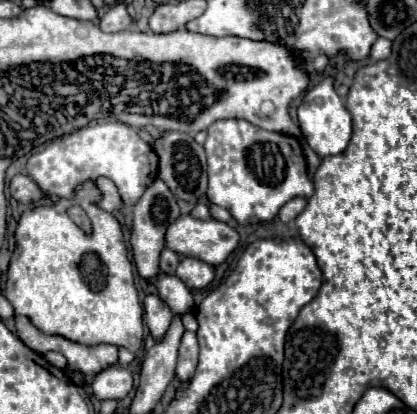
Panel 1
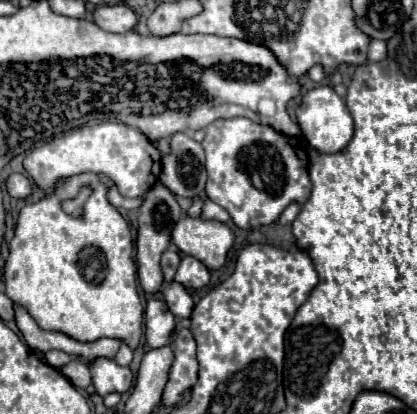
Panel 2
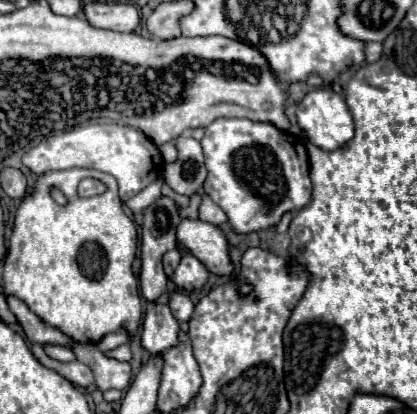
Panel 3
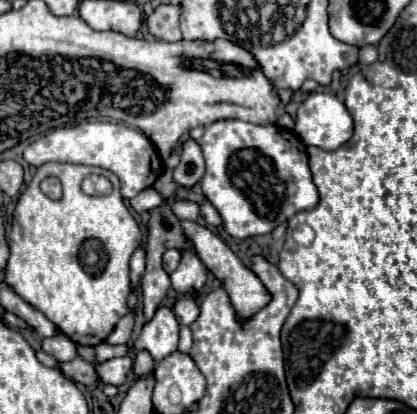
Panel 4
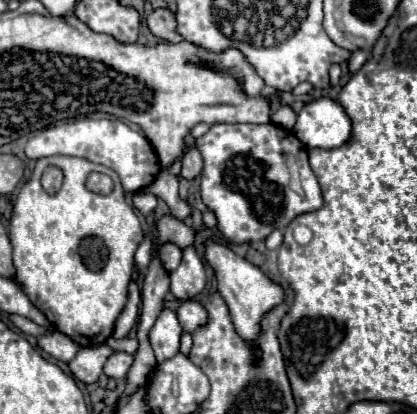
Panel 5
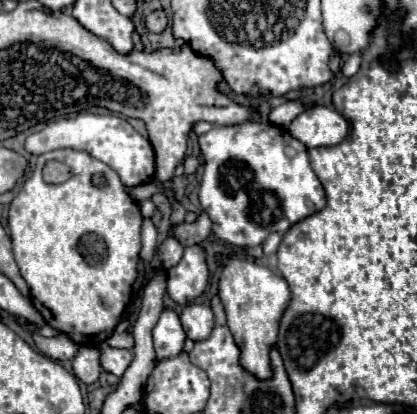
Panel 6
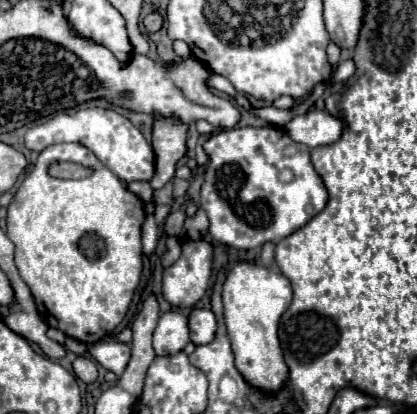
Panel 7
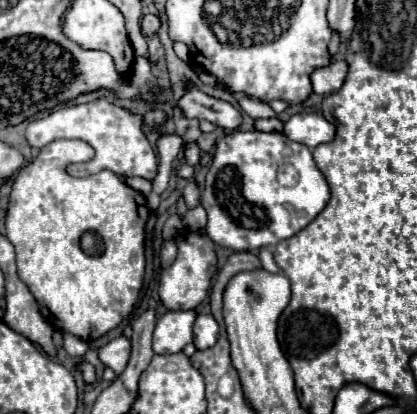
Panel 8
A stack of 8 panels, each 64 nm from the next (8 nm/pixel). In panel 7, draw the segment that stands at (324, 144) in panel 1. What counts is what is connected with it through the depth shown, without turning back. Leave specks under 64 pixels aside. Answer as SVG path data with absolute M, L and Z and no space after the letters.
M310 110L290 120L284 128L292 140L306 144L308 148L334 144L344 130L344 122L332 116L328 110Z

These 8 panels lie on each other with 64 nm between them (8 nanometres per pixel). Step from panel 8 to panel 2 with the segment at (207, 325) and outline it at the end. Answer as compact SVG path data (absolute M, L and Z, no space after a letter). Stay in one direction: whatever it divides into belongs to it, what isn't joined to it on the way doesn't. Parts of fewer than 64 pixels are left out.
M176 280L164 282L162 294L164 294L164 302L168 304L170 312L176 318L188 318L190 316L190 312L194 308L194 300L192 300L192 296L186 292L186 288L182 284L176 284Z

